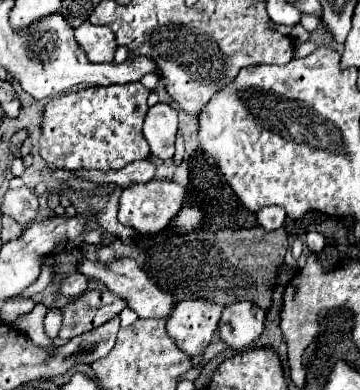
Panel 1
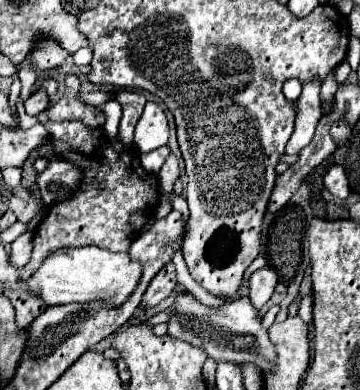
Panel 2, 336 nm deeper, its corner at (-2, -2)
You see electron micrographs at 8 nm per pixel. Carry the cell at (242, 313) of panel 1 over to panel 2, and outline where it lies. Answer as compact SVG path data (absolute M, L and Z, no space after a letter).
M264 266L264 268L256 270L250 276L250 292L248 292L248 298L250 298L250 302L252 302L252 306L256 310L262 310L262 306L270 300L276 282L278 282L278 276L276 276L276 272L270 266Z

